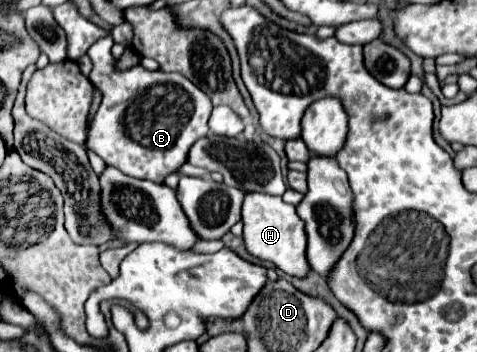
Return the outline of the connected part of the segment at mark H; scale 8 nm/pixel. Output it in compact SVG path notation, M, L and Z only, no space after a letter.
M245 192L243 208L241 208L241 220L243 220L243 240L249 254L261 260L273 262L277 268L291 276L307 276L309 264L305 258L307 248L307 236L303 230L303 220L297 216L297 210L293 204L283 202L281 196L271 196L263 192Z

